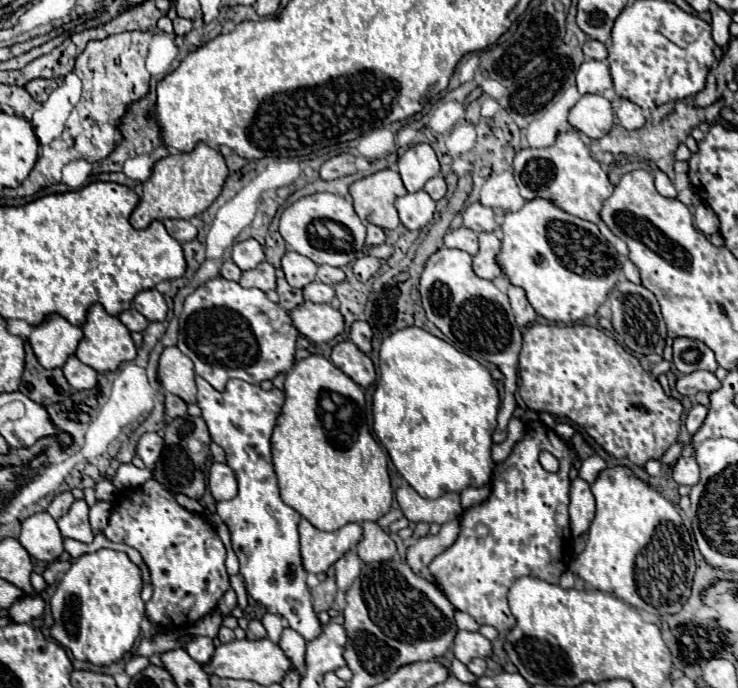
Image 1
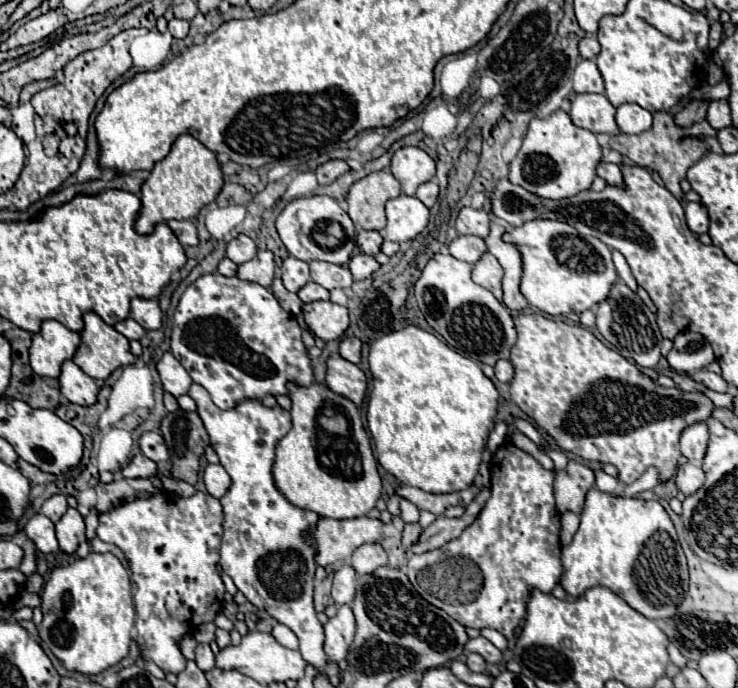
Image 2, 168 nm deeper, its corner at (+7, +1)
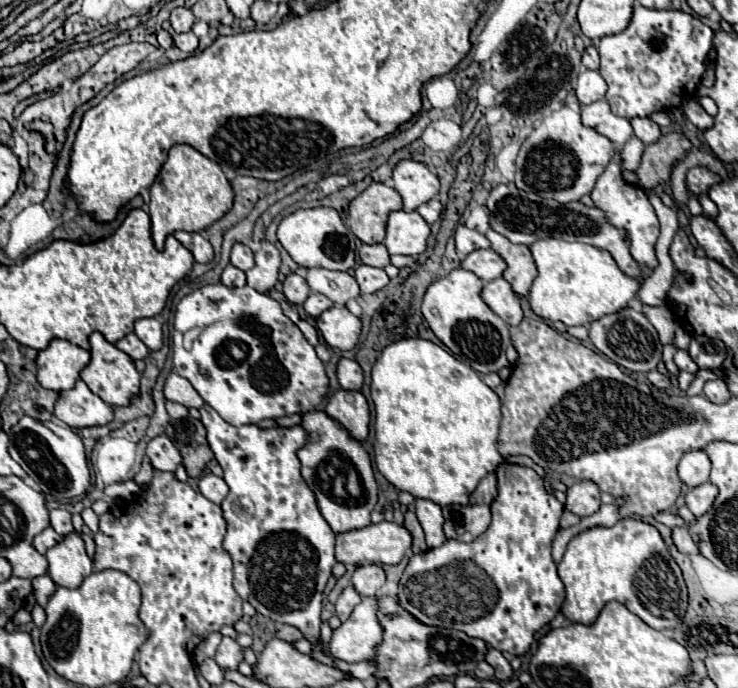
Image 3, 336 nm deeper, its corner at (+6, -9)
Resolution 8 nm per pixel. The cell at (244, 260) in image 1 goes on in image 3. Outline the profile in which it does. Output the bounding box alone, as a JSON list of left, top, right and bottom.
[232,243,254,271]

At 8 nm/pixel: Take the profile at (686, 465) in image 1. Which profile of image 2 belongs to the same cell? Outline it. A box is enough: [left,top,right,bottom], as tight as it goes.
[675,461,705,495]

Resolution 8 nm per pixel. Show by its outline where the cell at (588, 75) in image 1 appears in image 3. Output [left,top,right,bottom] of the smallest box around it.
[576,69,606,105]

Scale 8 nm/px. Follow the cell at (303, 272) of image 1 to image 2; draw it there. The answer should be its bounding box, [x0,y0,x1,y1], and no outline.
[281,255,311,293]

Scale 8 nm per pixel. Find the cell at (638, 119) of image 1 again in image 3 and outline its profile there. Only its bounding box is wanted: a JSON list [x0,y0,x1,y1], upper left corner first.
[630,117,662,145]

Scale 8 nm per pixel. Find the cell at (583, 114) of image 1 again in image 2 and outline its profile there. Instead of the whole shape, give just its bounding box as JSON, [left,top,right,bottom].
[569,95,619,133]

